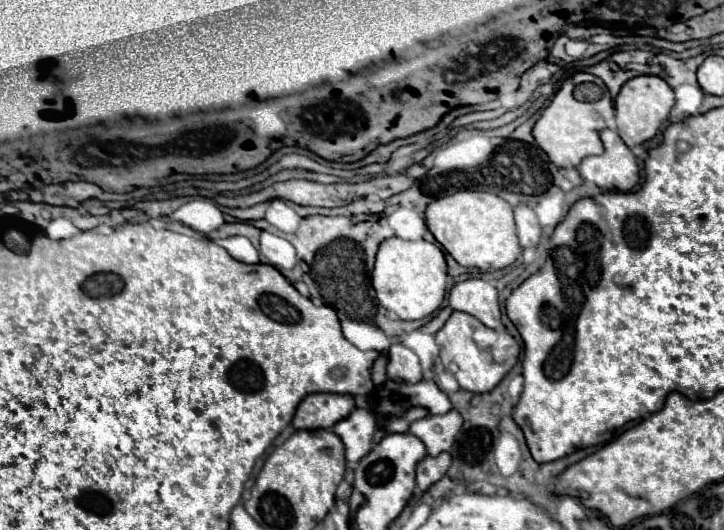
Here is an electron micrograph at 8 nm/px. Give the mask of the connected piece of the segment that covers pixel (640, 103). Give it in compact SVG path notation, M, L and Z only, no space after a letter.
M637 76L625 82L617 100L614 101L617 132L623 138L623 142L629 148L633 148L637 144L651 140L659 132L661 124L667 120L673 104L675 104L673 88L659 76Z

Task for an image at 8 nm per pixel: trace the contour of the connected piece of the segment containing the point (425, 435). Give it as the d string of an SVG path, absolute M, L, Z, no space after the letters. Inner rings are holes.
M449 410L449 414L415 420L409 432L425 444L429 456L437 456L445 450L451 450L461 426L463 426L461 414L457 414L457 410Z

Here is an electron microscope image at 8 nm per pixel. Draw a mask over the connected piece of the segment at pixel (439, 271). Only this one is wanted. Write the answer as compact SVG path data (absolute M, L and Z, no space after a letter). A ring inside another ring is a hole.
M389 238L379 246L375 270L373 270L373 288L377 292L377 300L383 308L393 312L401 320L421 320L433 314L443 298L447 288L447 264L439 246L417 240L401 240Z

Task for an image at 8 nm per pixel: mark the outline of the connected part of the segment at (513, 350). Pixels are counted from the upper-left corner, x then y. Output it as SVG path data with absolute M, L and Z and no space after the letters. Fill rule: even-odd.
M453 312L445 326L435 334L435 340L445 370L449 370L457 378L459 386L469 392L493 390L503 380L503 376L517 364L521 352L519 342L509 332L487 328L467 312Z

